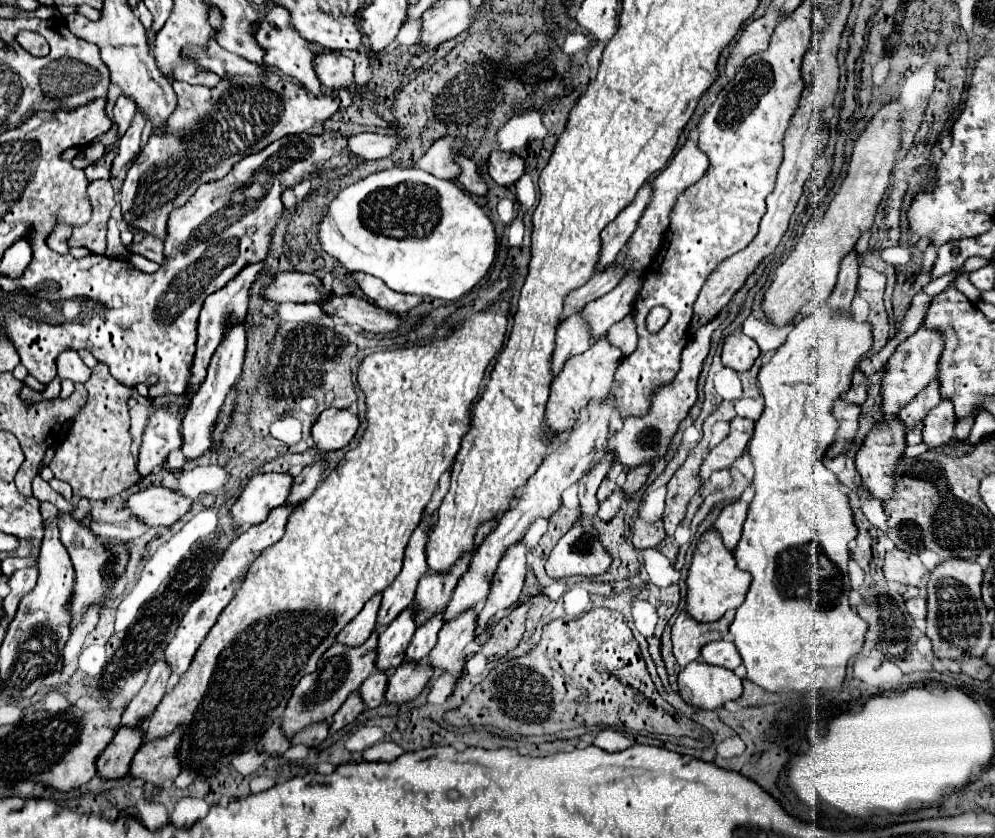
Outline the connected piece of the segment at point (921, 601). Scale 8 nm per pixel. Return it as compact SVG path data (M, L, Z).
M913 598L913 600L907 600L905 606L907 606L909 616L915 618L915 620L925 618L925 614L927 614L927 610L925 610L925 598Z

